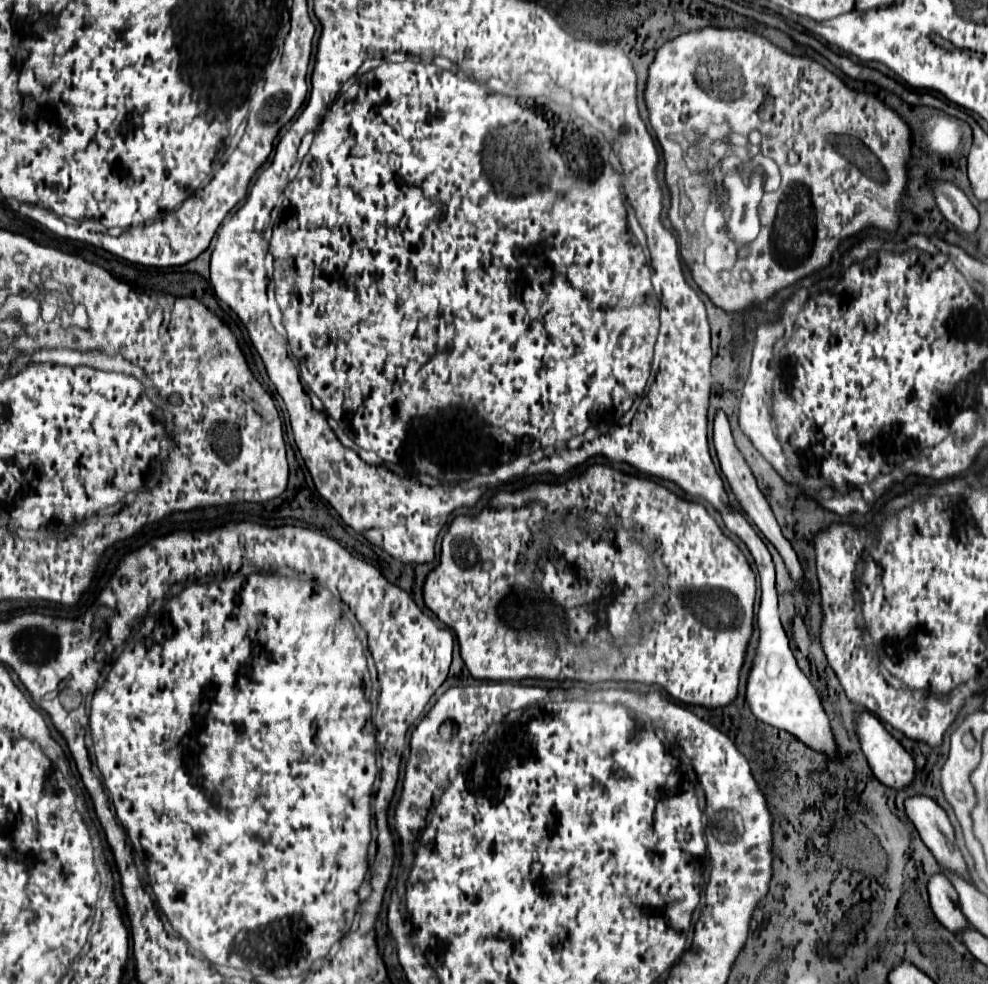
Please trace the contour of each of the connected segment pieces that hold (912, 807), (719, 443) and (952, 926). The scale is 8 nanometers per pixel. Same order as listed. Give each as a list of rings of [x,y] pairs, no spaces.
[[[913,794],[905,798],[905,812],[937,862],[947,862],[947,866],[955,866],[955,870],[959,870],[959,874],[969,880],[961,852],[955,846],[955,834],[945,810],[933,798]]]
[[[717,410],[717,412],[715,412],[715,420],[713,420],[713,442],[715,442],[715,450],[717,450],[717,458],[719,458],[721,470],[723,470],[725,478],[727,478],[727,482],[729,482],[729,486],[731,486],[731,490],[733,490],[737,502],[739,502],[739,506],[741,506],[743,512],[753,520],[753,524],[763,532],[763,536],[777,548],[777,552],[781,554],[781,558],[783,558],[783,562],[785,562],[785,566],[787,566],[787,570],[789,570],[791,580],[793,580],[795,584],[803,584],[803,568],[801,568],[801,564],[799,564],[799,560],[797,560],[797,554],[795,554],[795,550],[791,548],[789,540],[783,536],[783,532],[781,532],[781,528],[779,528],[779,524],[777,524],[773,512],[771,512],[771,508],[769,508],[765,496],[763,496],[761,490],[757,488],[757,482],[755,482],[755,478],[753,478],[749,466],[743,462],[743,456],[741,456],[739,450],[735,448],[733,436],[731,436],[731,428],[729,428],[729,418],[727,418],[727,414],[725,414],[723,410]]]
[[[933,874],[927,884],[929,902],[943,926],[947,926],[953,934],[959,930],[959,926],[969,926],[969,922],[963,918],[959,910],[959,902],[955,898],[955,890],[951,890],[951,882],[943,878],[943,874]]]

